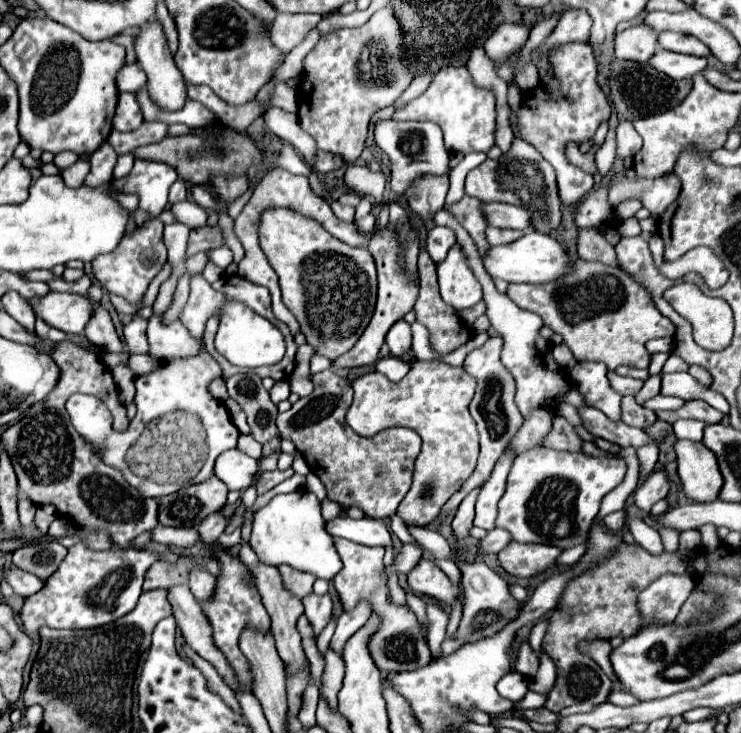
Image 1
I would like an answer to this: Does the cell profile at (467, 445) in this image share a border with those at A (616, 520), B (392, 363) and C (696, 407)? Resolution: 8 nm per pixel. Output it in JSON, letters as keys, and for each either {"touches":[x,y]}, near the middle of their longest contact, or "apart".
{"A":"apart","B":{"touches":[389,378]},"C":"apart"}

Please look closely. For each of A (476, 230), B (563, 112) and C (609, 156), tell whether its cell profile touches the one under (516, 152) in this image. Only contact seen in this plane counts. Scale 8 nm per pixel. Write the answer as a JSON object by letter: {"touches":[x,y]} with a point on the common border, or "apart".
{"A":{"touches":[474,197]},"B":{"touches":[547,161]},"C":"apart"}

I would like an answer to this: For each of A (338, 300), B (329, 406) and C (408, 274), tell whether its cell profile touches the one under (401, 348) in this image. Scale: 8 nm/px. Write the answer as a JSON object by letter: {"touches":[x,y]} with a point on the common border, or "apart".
{"A":"apart","B":"apart","C":{"touches":[390,327]}}

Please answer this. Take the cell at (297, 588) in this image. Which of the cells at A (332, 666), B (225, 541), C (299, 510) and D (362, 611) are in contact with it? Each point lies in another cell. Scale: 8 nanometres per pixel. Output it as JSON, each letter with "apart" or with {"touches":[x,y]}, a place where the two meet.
{"A":"apart","B":"apart","C":{"touches":[298,569]},"D":"apart"}

